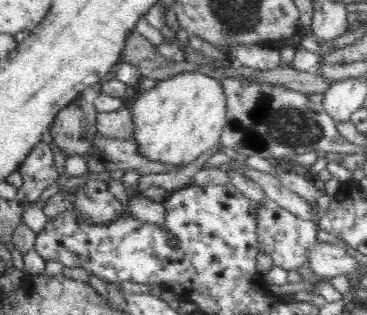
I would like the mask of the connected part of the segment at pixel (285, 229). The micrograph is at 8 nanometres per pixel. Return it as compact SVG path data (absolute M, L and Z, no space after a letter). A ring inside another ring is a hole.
M265 198L258 203L257 239L259 249L272 259L273 265L287 272L297 271L299 267L308 265L308 249L317 241L317 222L307 221L283 209L276 201Z

